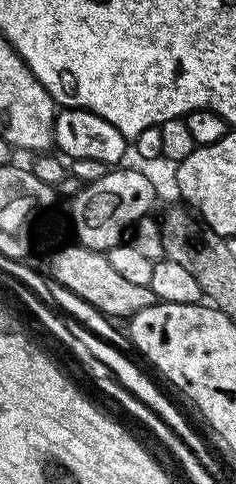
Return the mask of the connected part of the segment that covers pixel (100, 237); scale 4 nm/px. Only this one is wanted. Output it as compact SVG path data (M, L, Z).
M113 168L94 182L86 182L68 203L76 241L92 250L108 252L122 241L121 233L128 231L153 206L153 182L137 170Z

